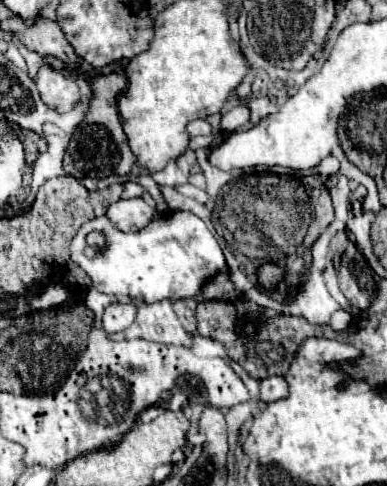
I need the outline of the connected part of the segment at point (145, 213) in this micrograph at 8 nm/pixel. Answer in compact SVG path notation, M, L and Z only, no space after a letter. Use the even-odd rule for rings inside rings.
M141 197L121 199L107 209L107 219L123 233L133 233L143 229L153 219L153 207L149 207Z

